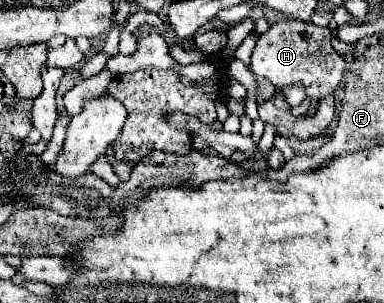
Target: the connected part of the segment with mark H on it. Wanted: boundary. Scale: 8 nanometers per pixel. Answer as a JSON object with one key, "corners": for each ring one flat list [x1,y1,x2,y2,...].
{"corners":[[277,21,265,35,259,37,251,55,251,73,271,81,275,87,303,83,311,99,331,95,345,75,345,59,331,45,333,33,329,27,317,27,305,21]]}

